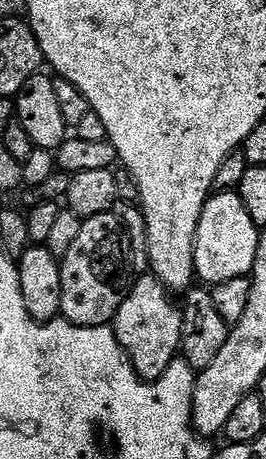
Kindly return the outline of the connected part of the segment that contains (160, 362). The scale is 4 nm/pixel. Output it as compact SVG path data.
M152 274L140 275L129 288L129 294L119 304L111 323L121 351L131 360L143 382L158 382L174 362L181 348L181 306L173 303L174 295Z

